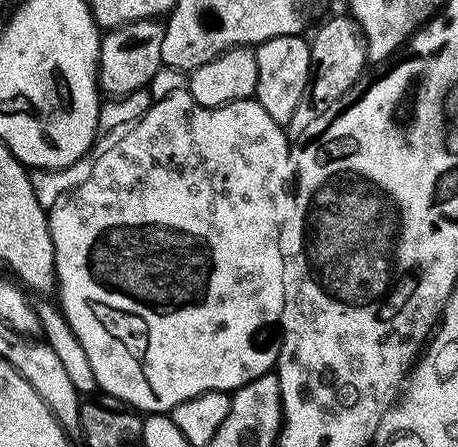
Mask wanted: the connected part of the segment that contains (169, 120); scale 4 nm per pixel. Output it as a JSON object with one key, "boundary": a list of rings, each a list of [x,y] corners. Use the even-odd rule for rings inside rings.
{"boundary":[[[180,88],[180,90],[172,90],[165,98],[157,97],[153,101],[152,106],[146,111],[142,117],[132,123],[119,135],[113,146],[108,146],[100,155],[95,155],[92,163],[92,171],[90,176],[86,176],[86,180],[81,186],[77,186],[71,194],[67,195],[63,201],[58,201],[47,211],[47,218],[49,224],[49,236],[53,238],[54,244],[54,264],[56,265],[56,287],[58,295],[60,294],[60,310],[64,313],[64,318],[68,321],[68,326],[72,329],[72,334],[76,337],[79,353],[85,354],[90,360],[90,366],[94,370],[94,377],[97,381],[98,387],[101,391],[105,390],[112,398],[117,398],[120,402],[125,402],[128,406],[133,406],[136,410],[144,410],[145,415],[149,414],[168,414],[177,406],[182,404],[182,400],[190,400],[199,394],[206,392],[214,392],[215,390],[222,390],[225,392],[232,392],[232,384],[234,376],[230,378],[230,368],[226,368],[226,364],[236,364],[236,340],[238,336],[244,332],[244,328],[252,328],[252,324],[260,324],[258,318],[264,316],[266,310],[266,284],[268,286],[276,286],[276,282],[272,280],[272,266],[276,268],[276,258],[282,258],[282,223],[290,216],[290,207],[292,206],[292,192],[294,189],[294,164],[286,164],[282,168],[282,172],[276,174],[276,168],[266,168],[266,150],[264,150],[264,142],[262,138],[270,136],[274,132],[274,120],[270,120],[270,112],[266,112],[266,108],[262,108],[262,104],[252,98],[247,98],[241,102],[231,102],[225,106],[203,106],[198,104],[198,100],[194,100],[194,96],[187,90],[187,88]],[[262,260],[264,260],[264,268],[268,266],[268,272],[264,270],[264,280],[260,284],[260,272],[262,272]]]}

